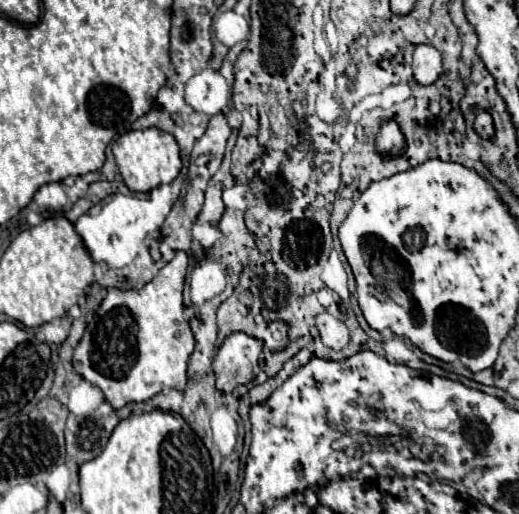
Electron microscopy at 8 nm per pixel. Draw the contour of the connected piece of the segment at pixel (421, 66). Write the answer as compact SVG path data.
M418 45L414 49L414 61L412 61L414 79L420 85L432 85L440 73L442 73L442 57L432 45Z

